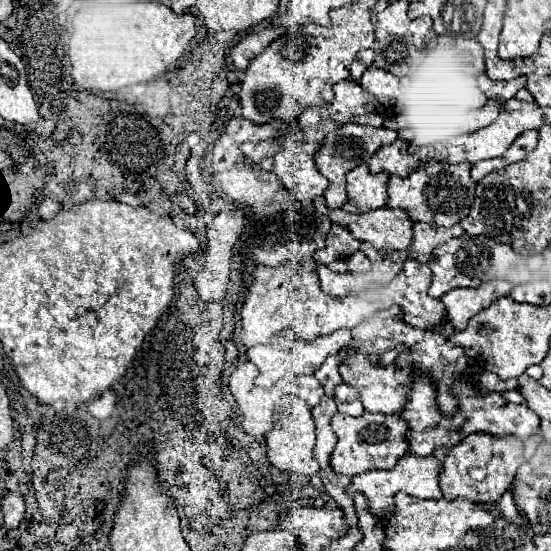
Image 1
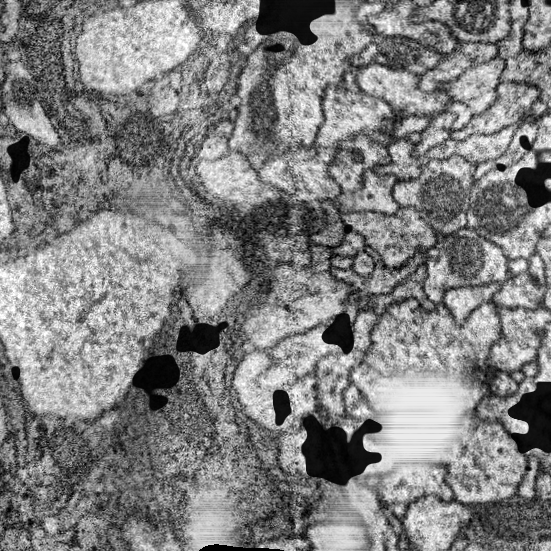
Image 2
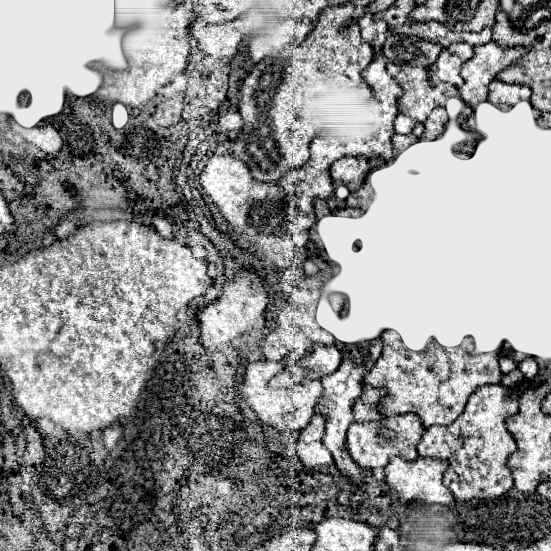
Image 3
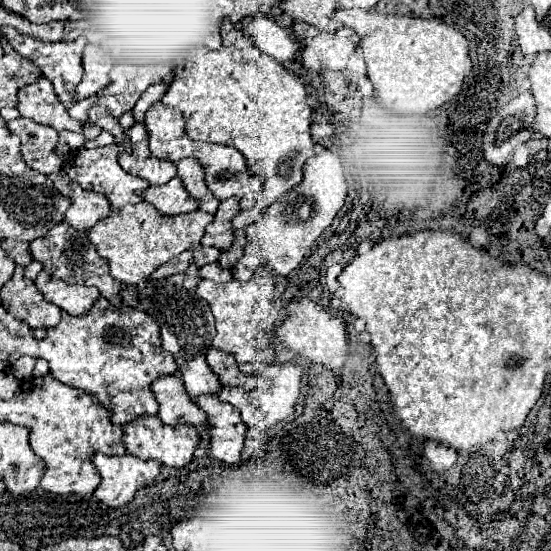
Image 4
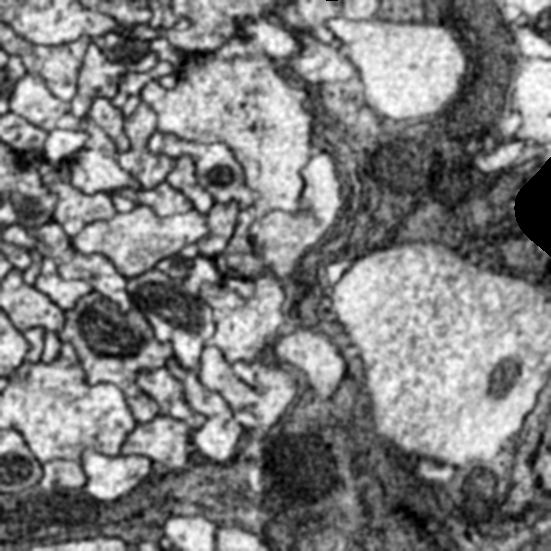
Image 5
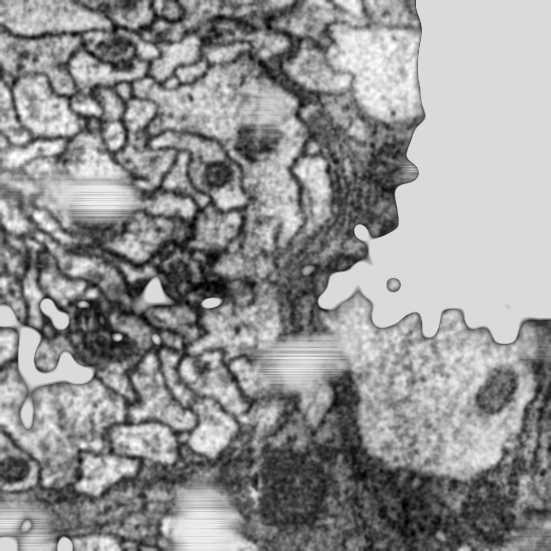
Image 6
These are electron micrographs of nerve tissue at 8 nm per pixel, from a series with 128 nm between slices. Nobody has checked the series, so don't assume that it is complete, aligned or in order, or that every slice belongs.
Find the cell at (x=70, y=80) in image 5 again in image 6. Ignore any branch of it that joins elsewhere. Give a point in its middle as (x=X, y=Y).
(x=46, y=55)

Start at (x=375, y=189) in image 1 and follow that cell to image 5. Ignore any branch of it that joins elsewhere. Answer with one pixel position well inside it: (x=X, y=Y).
(x=164, y=200)

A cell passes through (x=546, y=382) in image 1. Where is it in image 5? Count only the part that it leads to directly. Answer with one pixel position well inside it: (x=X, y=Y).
(x=12, y=469)

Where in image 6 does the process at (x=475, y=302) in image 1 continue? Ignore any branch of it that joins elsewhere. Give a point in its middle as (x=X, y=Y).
(x=63, y=291)

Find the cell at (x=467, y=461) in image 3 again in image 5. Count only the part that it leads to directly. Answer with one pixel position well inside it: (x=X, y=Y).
(x=59, y=416)

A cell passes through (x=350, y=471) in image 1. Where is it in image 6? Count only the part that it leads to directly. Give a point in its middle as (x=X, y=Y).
(x=154, y=441)

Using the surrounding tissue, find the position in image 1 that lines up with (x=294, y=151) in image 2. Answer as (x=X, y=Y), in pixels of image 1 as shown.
(x=294, y=152)

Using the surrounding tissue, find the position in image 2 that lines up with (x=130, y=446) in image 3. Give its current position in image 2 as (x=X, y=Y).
(x=128, y=446)

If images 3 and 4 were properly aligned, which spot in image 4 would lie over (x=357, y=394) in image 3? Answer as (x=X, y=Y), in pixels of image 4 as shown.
(x=193, y=394)

